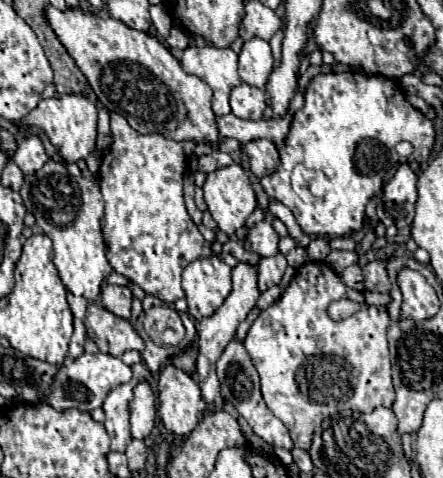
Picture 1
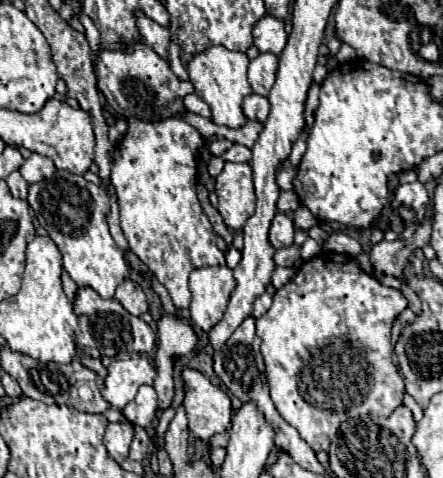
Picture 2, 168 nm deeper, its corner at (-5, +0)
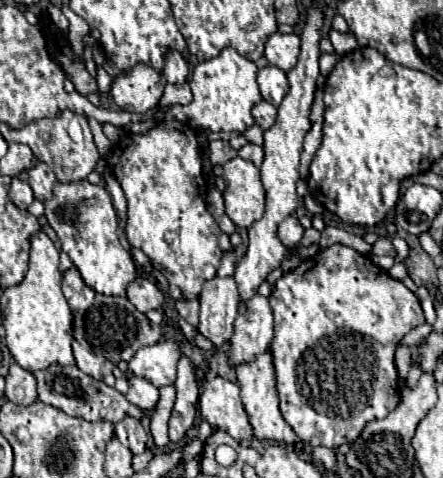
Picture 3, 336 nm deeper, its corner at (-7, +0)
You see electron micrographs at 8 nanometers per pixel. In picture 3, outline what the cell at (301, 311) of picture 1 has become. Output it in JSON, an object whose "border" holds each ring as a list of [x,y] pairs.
{"border":[[[335,244],[303,260],[287,276],[281,276],[273,288],[269,304],[275,326],[271,356],[275,366],[279,408],[285,422],[305,446],[337,448],[347,444],[361,434],[369,420],[379,418],[381,414],[385,418],[397,408],[399,376],[393,362],[395,346],[409,330],[425,322],[417,296],[405,288],[403,282],[393,280],[385,270],[353,248]]]}

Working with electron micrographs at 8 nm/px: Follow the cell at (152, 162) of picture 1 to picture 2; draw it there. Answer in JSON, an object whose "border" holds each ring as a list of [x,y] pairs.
{"border":[[[129,118],[129,130],[113,150],[113,168],[111,168],[111,182],[117,190],[121,208],[121,228],[129,242],[129,248],[167,288],[177,310],[189,308],[191,292],[187,278],[194,269],[225,264],[225,254],[215,244],[215,230],[211,228],[211,222],[197,198],[197,176],[195,176],[197,164],[195,164],[195,152],[187,144],[189,138],[201,140],[203,136],[193,126],[189,126],[179,118],[169,118],[155,124]]]}

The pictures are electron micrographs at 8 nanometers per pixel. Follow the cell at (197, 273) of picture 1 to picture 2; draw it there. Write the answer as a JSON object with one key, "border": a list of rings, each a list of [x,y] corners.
{"border":[[[207,266],[205,270],[193,270],[189,276],[191,300],[191,324],[209,332],[225,314],[229,296],[235,288],[233,272],[227,266]]]}

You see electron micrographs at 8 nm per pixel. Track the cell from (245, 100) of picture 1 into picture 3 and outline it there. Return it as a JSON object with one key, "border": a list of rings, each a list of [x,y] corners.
{"border":[[[261,100],[261,102],[257,102],[257,104],[253,106],[251,114],[253,114],[255,122],[257,122],[263,130],[267,130],[267,128],[271,128],[271,124],[273,124],[275,118],[277,118],[277,108],[275,108],[273,104]]]}

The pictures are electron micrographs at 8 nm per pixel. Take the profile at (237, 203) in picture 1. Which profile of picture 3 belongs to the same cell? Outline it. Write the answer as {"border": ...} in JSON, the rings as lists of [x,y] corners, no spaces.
{"border":[[[237,156],[223,166],[223,180],[227,216],[235,226],[249,228],[265,210],[265,190],[259,178],[259,168]]]}

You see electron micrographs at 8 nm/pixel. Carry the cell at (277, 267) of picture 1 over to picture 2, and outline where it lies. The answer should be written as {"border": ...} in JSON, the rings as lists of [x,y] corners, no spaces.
{"border":[[[293,244],[293,246],[287,246],[287,248],[281,248],[275,252],[275,264],[277,266],[295,266],[295,262],[299,260],[299,246]]]}

